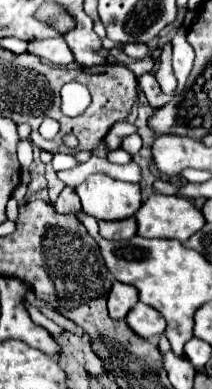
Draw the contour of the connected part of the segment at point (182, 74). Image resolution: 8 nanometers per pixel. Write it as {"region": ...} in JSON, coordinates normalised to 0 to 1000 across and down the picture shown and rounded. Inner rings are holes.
{"region":[[[849,67],[830,77],[830,87],[811,93],[811,134],[821,134],[821,190],[840,201],[840,226],[821,242],[840,242],[868,221],[877,221],[877,206],[887,206],[887,190],[906,180],[906,159],[915,159],[915,129],[906,118],[877,108],[877,72]]]}

